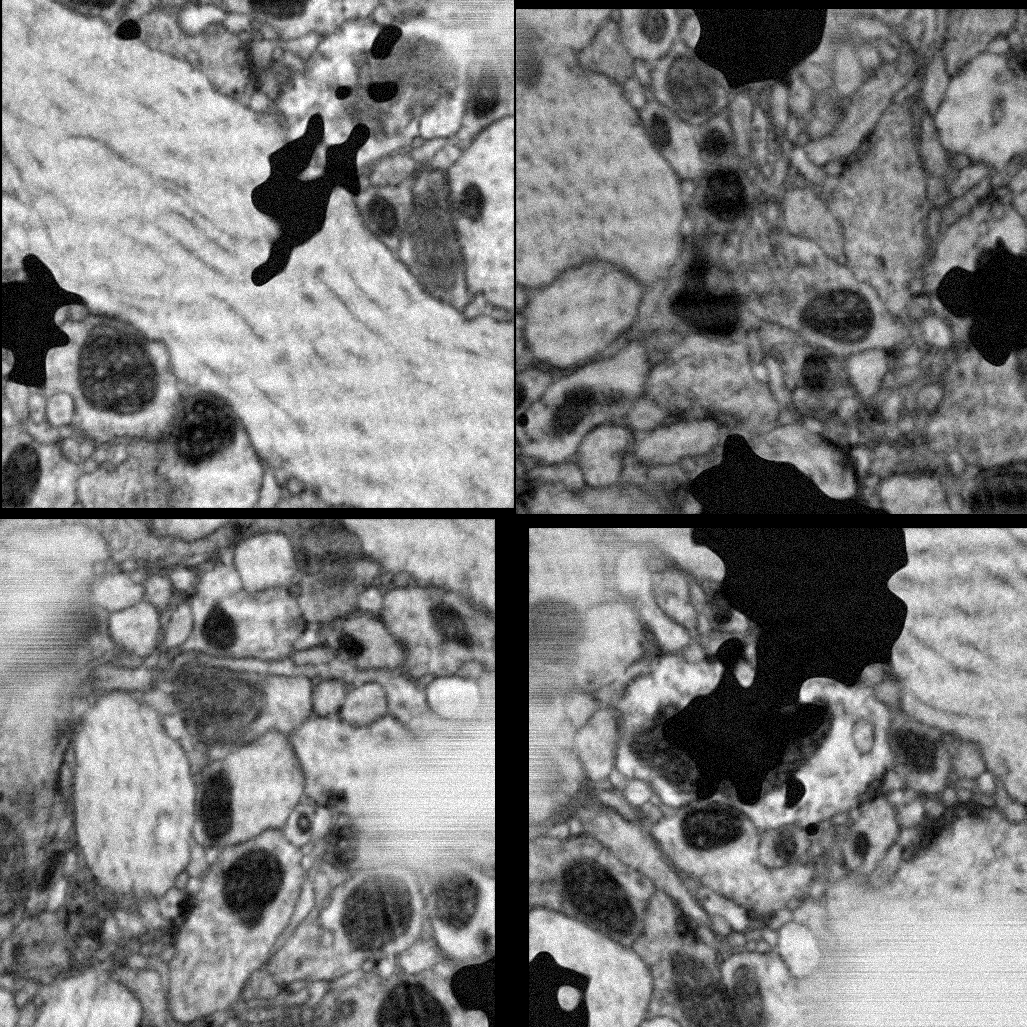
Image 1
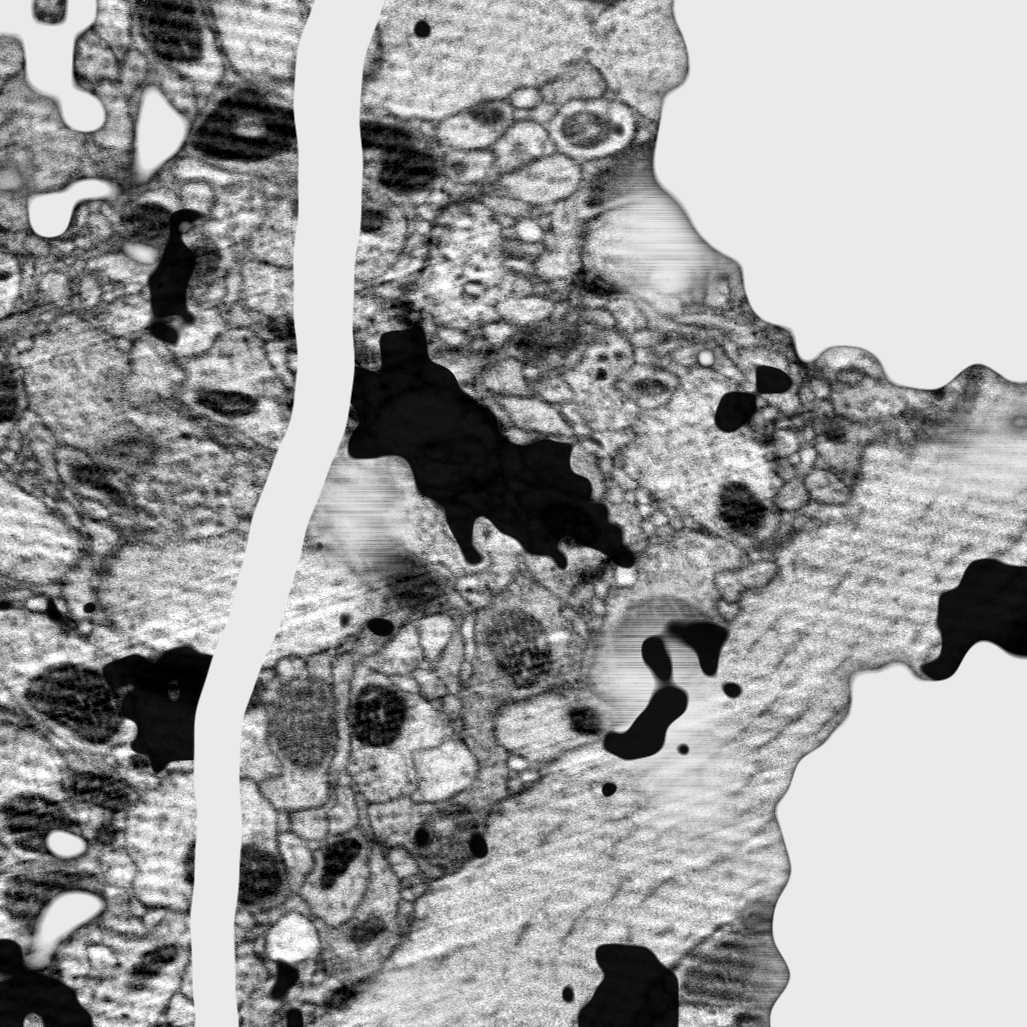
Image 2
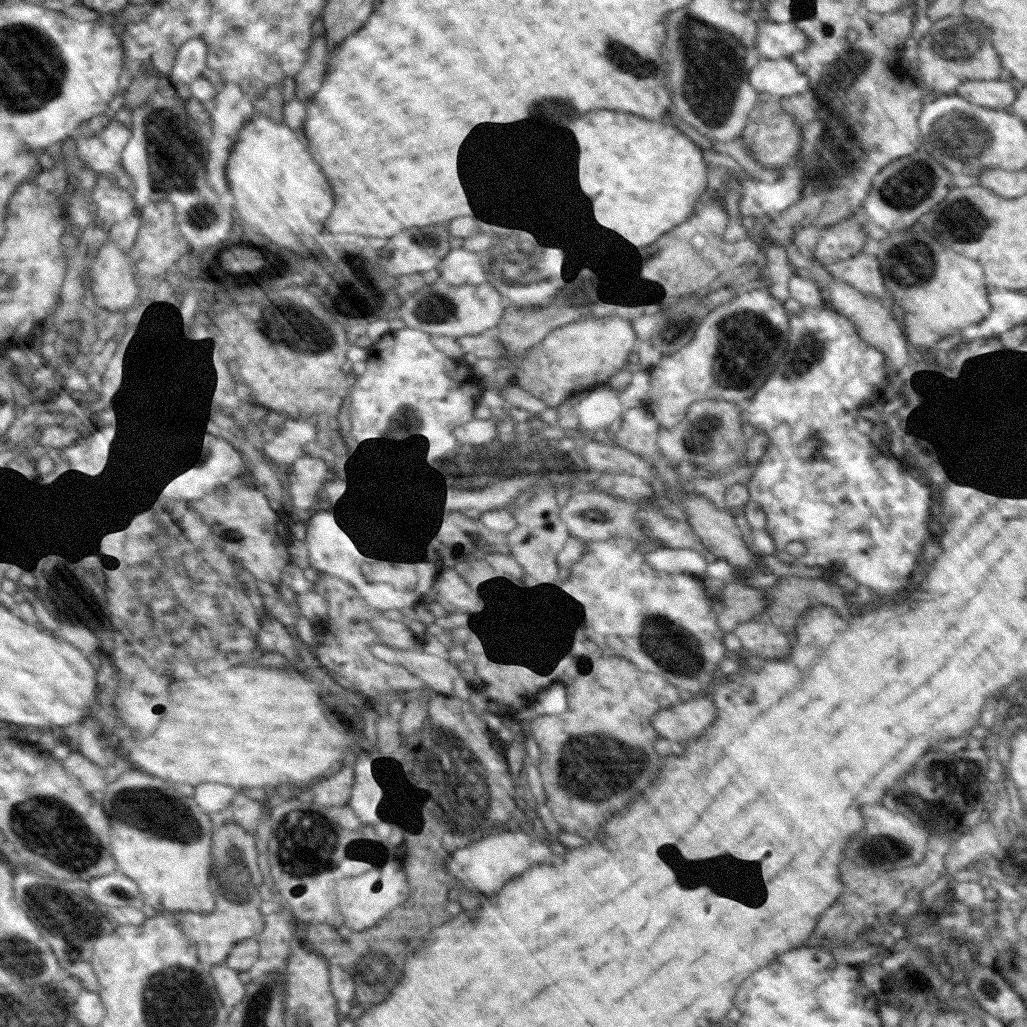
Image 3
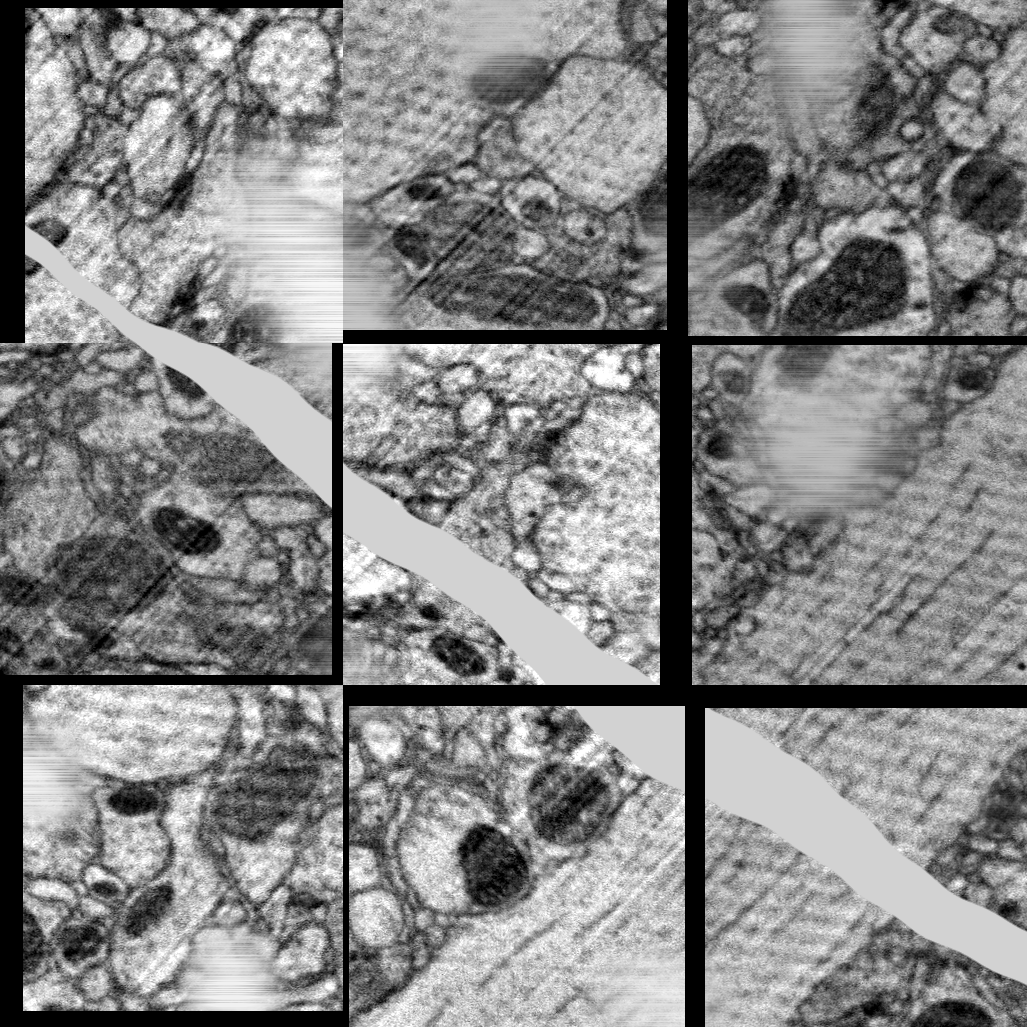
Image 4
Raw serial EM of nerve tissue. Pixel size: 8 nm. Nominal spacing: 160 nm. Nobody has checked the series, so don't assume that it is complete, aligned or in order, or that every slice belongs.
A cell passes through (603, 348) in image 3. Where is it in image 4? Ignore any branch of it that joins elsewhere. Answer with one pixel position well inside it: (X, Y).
(526, 323)

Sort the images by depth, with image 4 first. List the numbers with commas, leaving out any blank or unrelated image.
4, 1, 2, 3

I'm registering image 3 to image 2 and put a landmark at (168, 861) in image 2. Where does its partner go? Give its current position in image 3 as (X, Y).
(139, 995)

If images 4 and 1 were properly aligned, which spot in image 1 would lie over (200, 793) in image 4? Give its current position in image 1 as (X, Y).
(206, 759)

